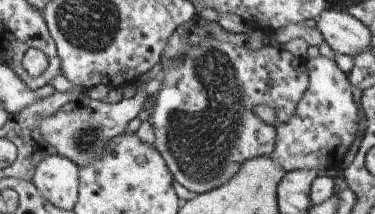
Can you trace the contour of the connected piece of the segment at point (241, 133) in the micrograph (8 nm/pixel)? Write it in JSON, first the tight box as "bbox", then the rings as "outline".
{"bbox":[148,37,305,194],"outline":[[[212,37],[193,46],[182,61],[165,71],[160,78],[162,88],[151,99],[154,101],[148,122],[156,137],[154,146],[165,158],[167,165],[178,181],[193,193],[204,194],[226,184],[237,175],[247,160],[270,156],[277,141],[277,127],[265,123],[255,112],[257,106],[271,106],[279,124],[288,122],[294,115],[303,91],[291,91],[291,79],[303,75],[305,65],[295,59],[291,52],[272,46],[263,46],[259,51],[246,49]]]}

